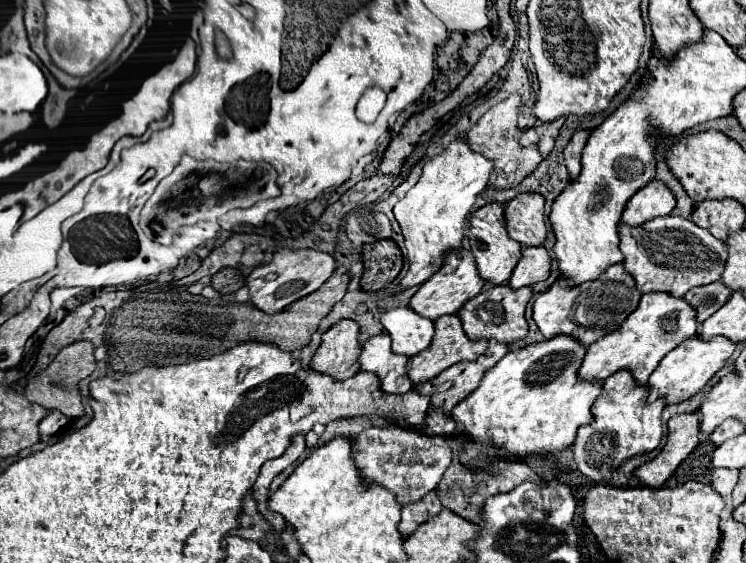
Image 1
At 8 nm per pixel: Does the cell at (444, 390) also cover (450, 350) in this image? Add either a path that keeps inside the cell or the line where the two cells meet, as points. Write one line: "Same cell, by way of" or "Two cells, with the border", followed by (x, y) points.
Two cells, with the border (416, 387), (429, 381), (435, 381), (437, 375), (440, 375), (451, 365), (459, 363), (459, 361), (477, 359), (487, 350), (488, 340)

